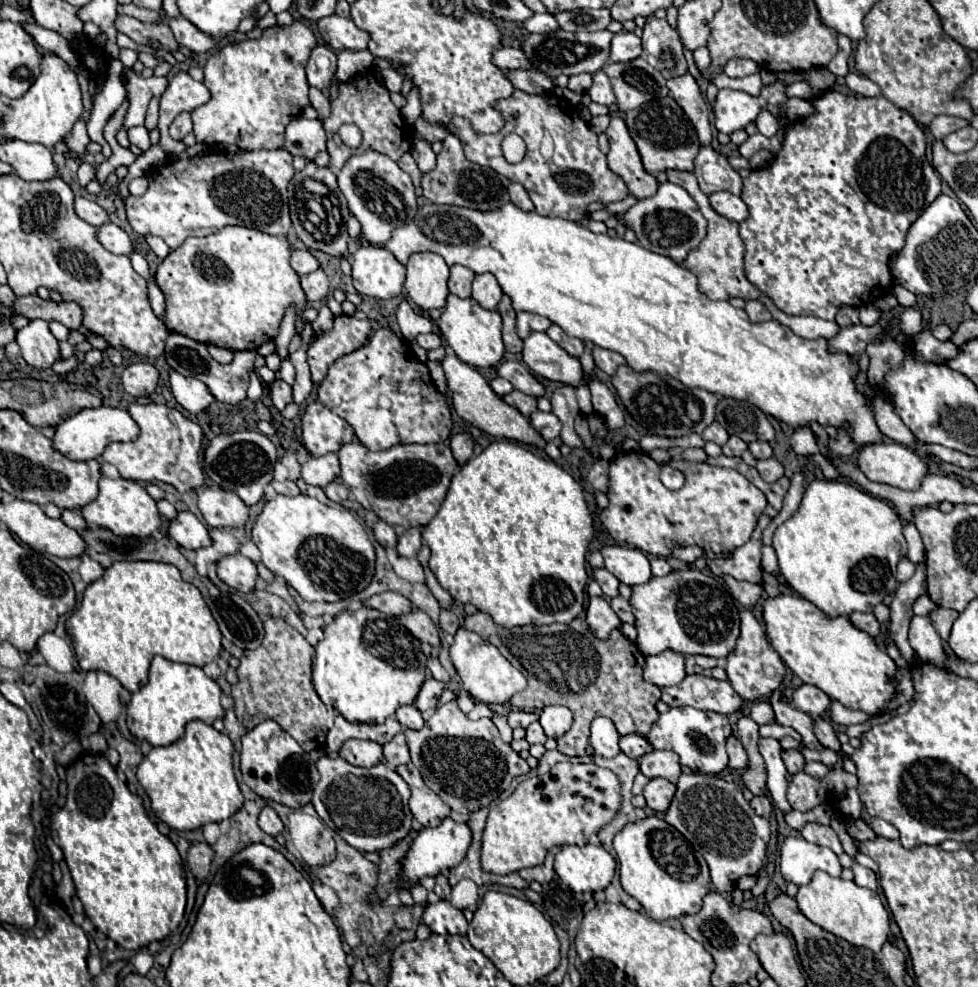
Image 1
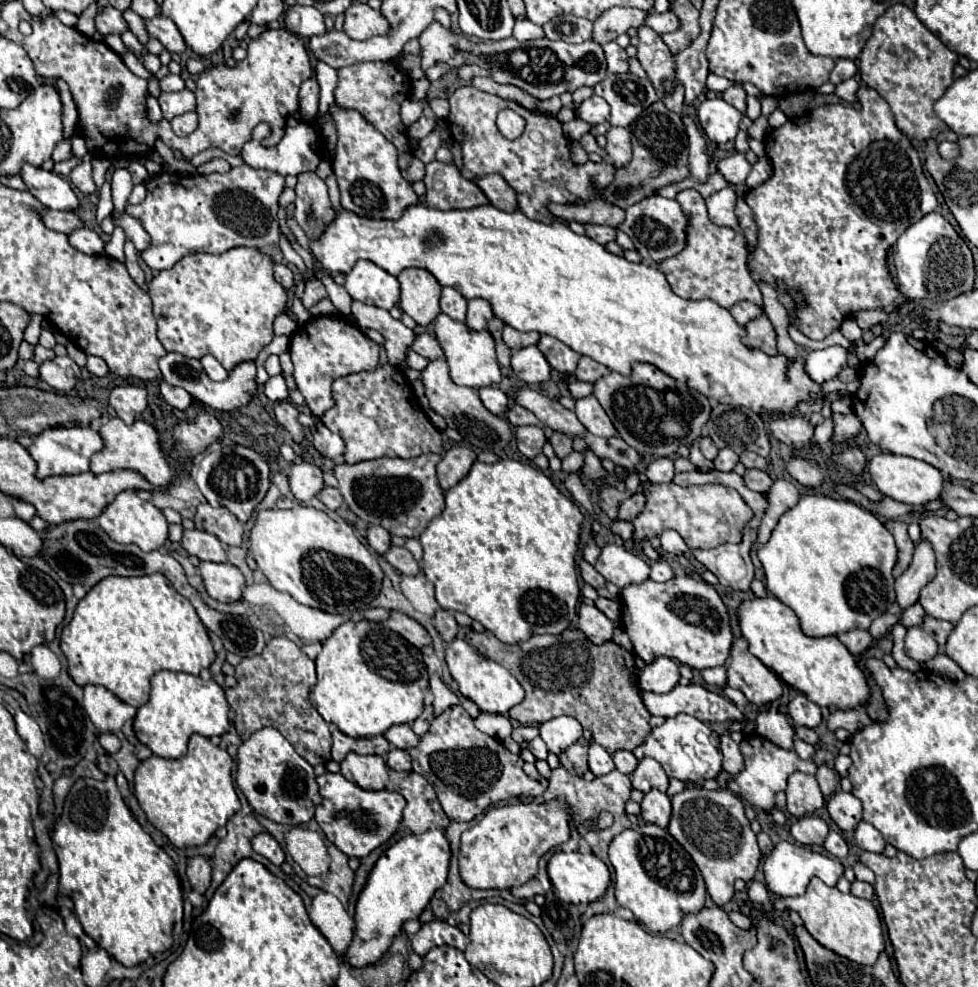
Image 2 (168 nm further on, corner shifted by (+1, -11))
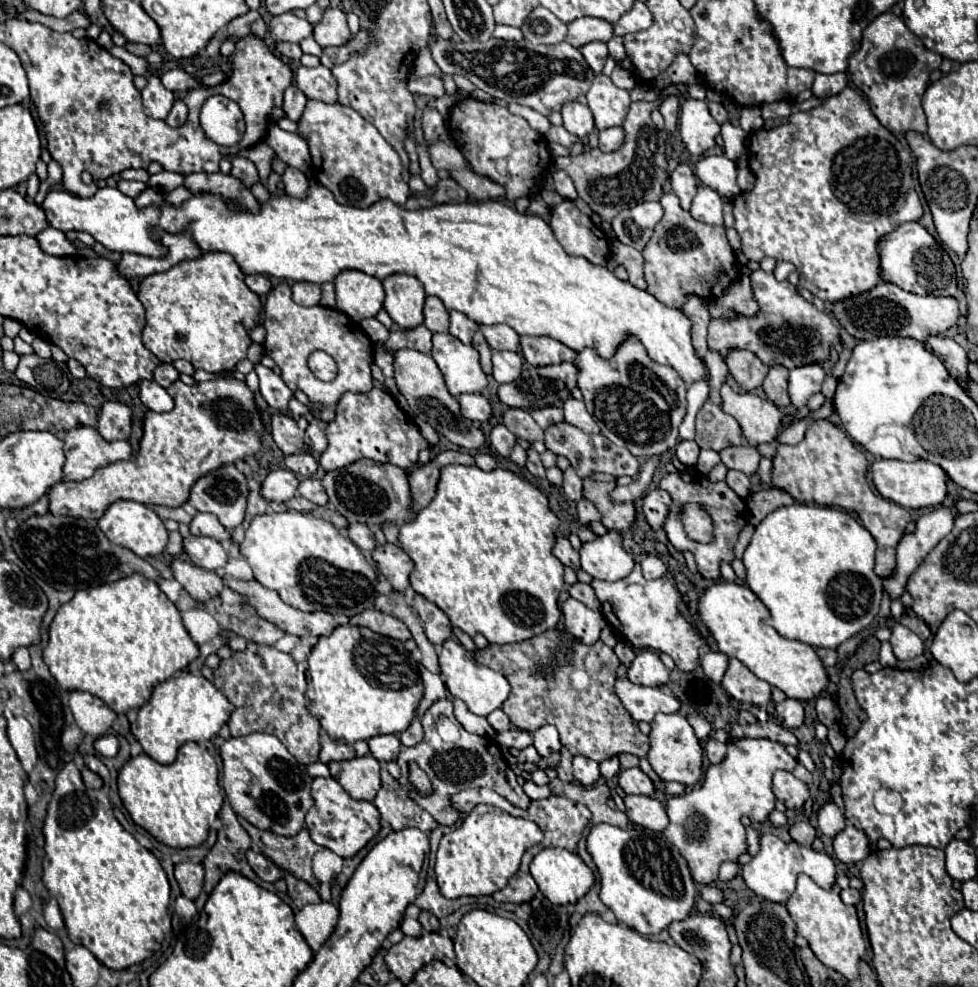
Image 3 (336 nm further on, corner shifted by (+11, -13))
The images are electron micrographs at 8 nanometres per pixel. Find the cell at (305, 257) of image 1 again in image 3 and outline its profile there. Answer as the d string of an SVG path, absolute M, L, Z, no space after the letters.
M247 275L245 283L257 295L267 295L271 291L271 281L267 277L251 277L251 275Z

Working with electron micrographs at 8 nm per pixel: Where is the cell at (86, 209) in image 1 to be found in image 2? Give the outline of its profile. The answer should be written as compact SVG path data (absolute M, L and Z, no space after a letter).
M47 209L47 211L43 211L43 221L45 221L45 225L49 229L59 231L59 233L71 233L75 229L85 227L83 219L75 211L53 211L53 209Z

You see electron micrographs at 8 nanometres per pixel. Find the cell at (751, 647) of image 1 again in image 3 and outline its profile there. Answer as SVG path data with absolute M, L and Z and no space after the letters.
M737 659L729 661L729 669L723 675L721 685L731 697L739 699L741 703L749 703L749 705L755 705L755 707L767 707L769 701L771 701L771 685L757 679Z

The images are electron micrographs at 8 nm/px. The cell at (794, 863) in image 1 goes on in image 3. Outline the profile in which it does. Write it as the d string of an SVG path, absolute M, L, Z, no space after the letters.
M763 835L761 837L761 851L747 865L743 865L745 885L755 895L759 895L767 901L775 901L775 903L785 903L789 899L789 895L795 891L795 879L799 873L807 873L819 887L831 889L831 883L835 879L835 865L829 855L801 847L795 841L785 843L775 835Z

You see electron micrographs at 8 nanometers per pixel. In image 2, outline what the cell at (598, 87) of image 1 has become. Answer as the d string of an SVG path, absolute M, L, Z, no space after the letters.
M591 95L587 101L579 105L579 117L593 125L605 123L609 121L609 103L599 95Z

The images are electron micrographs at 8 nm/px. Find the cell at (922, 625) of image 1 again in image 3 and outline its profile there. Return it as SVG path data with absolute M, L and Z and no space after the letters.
M901 623L891 625L889 643L893 645L893 653L897 659L913 659L923 653L923 641Z

